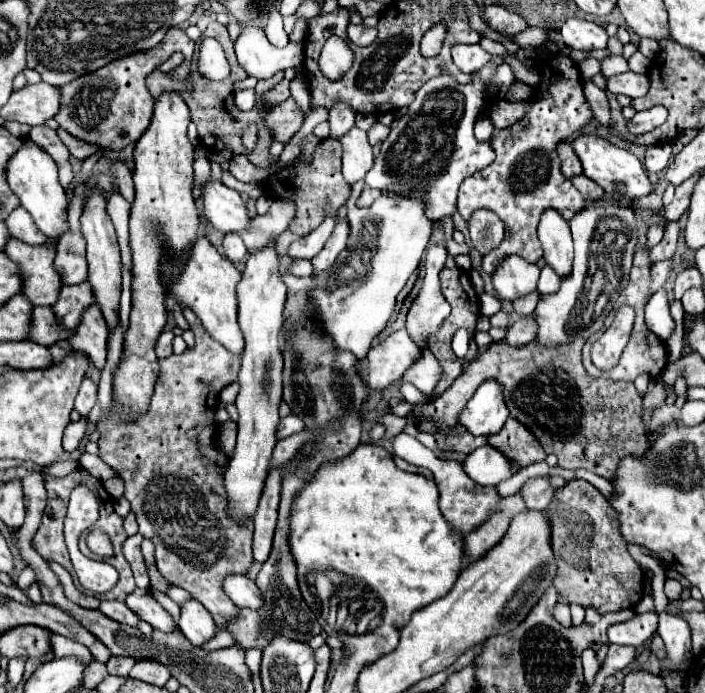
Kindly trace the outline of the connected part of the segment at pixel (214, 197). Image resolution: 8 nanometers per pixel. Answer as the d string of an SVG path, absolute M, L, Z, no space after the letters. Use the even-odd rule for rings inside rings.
M206 181L202 187L204 217L222 233L240 233L250 225L250 215L238 191L222 183Z

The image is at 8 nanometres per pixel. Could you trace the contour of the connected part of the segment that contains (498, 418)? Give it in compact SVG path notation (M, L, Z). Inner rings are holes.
M486 381L478 387L474 397L466 403L458 415L458 423L464 425L472 435L494 435L502 429L508 419L508 407L504 395L494 381Z

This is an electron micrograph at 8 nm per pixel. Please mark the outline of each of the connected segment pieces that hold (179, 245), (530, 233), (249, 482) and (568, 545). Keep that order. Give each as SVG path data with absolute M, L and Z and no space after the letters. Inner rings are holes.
M164 93L154 107L152 123L148 131L138 139L134 149L134 185L136 185L136 199L130 209L130 251L132 251L132 311L130 311L130 327L124 335L122 355L114 369L114 383L112 383L112 397L120 405L120 419L132 421L140 419L148 407L150 397L154 393L154 383L158 381L158 357L156 357L156 341L166 325L166 297L170 291L162 287L162 277L158 277L158 261L162 261L162 241L168 243L170 251L178 251L182 259L190 257L190 247L194 245L194 239L200 235L200 217L192 199L192 161L194 161L194 147L188 141L186 129L190 123L190 109L182 101L178 93Z
M538 51L534 67L540 73L540 83L534 87L536 91L532 91L526 115L506 129L494 129L490 139L490 147L496 153L494 163L468 177L458 193L458 213L466 221L476 209L490 209L504 221L506 233L502 243L482 257L482 269L490 275L508 255L520 255L530 263L538 263L544 251L536 229L540 215L546 209L556 209L566 221L570 221L578 211L582 211L582 207L586 207L580 191L562 175L556 151L560 141L586 127L594 117L582 91L584 81L580 69L566 55L538 55Z
M274 243L256 251L248 263L244 277L238 285L238 323L242 327L246 347L242 353L242 367L238 375L240 393L236 397L236 407L240 413L238 421L238 443L226 471L226 491L228 491L228 513L234 519L252 519L258 507L258 499L268 475L270 455L276 445L276 427L280 421L278 405L282 401L282 353L280 353L280 329L282 329L282 309L286 301L286 285L280 281L278 255Z
M574 479L566 483L566 487L556 489L556 495L552 503L546 509L546 515L550 515L552 523L552 549L558 563L558 575L554 579L554 587L568 605L582 605L584 609L592 607L598 613L610 613L610 611L622 611L622 609L634 609L642 595L644 595L644 571L642 567L630 557L628 543L622 541L622 535L618 531L618 519L614 509L610 507L608 499L590 483L582 479Z

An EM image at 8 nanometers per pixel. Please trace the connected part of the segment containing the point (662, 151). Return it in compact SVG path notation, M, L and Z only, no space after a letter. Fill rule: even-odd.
M664 143L664 145L654 145L646 151L646 159L644 159L644 167L648 171L654 173L662 173L668 165L668 159L672 155L672 143Z

